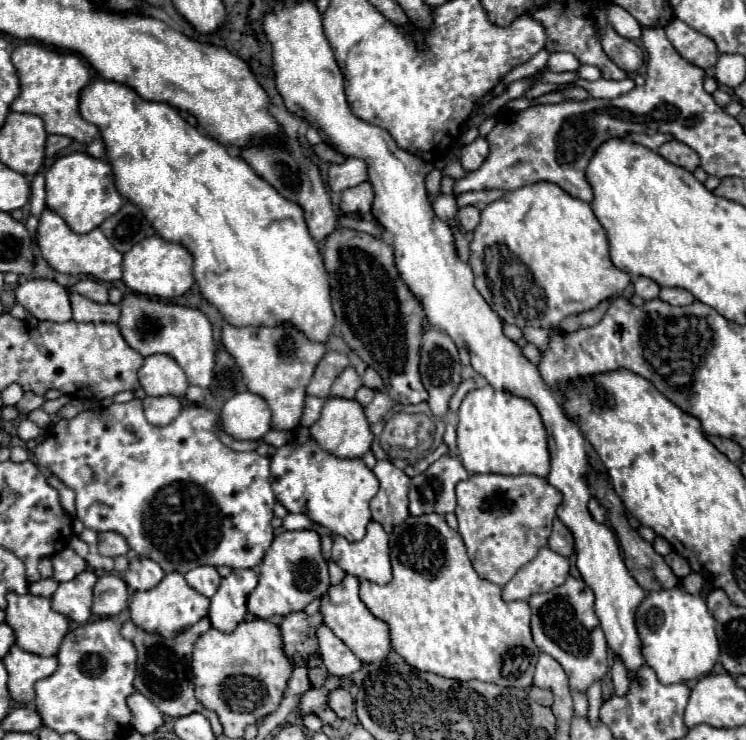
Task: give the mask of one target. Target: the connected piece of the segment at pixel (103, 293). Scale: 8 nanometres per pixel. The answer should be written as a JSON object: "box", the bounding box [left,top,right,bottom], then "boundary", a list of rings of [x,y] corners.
{"box":[70,279,108,303],"boundary":[[[82,279],[70,287],[72,293],[78,293],[86,299],[92,299],[96,303],[106,303],[108,301],[108,287],[96,279]]]}

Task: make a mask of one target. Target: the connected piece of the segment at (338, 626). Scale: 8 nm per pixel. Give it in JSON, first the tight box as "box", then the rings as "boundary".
{"box":[320,575,390,663],"boundary":[[[344,575],[344,579],[338,585],[330,585],[328,591],[320,597],[320,613],[324,617],[324,625],[328,625],[338,639],[360,659],[366,663],[380,663],[390,653],[390,637],[388,637],[388,625],[384,621],[372,617],[372,613],[366,609],[366,605],[358,597],[360,581],[354,575]]]}

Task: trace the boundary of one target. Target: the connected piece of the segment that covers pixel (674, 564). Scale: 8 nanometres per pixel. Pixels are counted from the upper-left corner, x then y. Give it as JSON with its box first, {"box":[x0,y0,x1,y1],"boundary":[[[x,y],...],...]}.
{"box":[664,551,690,579],"boundary":[[[676,551],[668,553],[664,559],[668,561],[668,565],[672,567],[672,571],[674,571],[680,579],[682,579],[684,575],[688,575],[688,573],[690,573],[690,565],[688,565],[688,561],[684,561],[684,557],[680,557]]]}

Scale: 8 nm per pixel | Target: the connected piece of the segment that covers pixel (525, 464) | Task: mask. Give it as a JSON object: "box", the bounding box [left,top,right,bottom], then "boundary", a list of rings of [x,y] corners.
{"box":[458,385,550,477],"boundary":[[[492,385],[472,389],[460,405],[458,455],[468,473],[532,473],[546,477],[550,471],[546,429],[538,409],[528,399],[498,391]]]}

